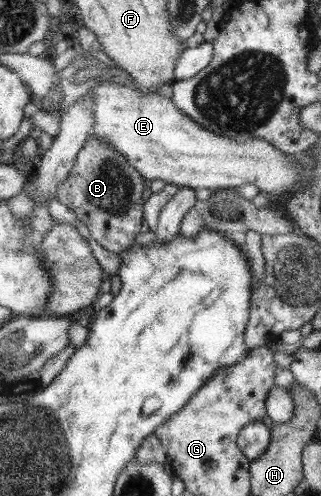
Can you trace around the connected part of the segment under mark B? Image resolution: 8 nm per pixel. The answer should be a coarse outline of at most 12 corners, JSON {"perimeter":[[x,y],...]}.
{"perimeter":[[95,136],[55,197],[122,253],[148,181]]}

